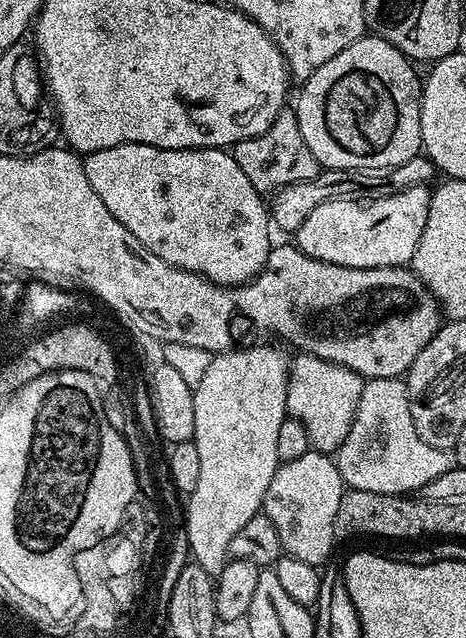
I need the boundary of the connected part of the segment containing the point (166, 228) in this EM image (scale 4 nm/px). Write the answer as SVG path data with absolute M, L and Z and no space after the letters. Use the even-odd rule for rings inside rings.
M123 143L110 149L87 152L82 162L90 185L94 185L94 193L102 197L102 205L106 205L117 221L138 237L147 251L162 257L162 261L226 287L248 282L268 264L268 252L272 250L274 240L268 236L270 211L265 196L250 185L250 177L242 173L238 161L234 161L227 150L198 147L194 151L175 151L154 145Z

